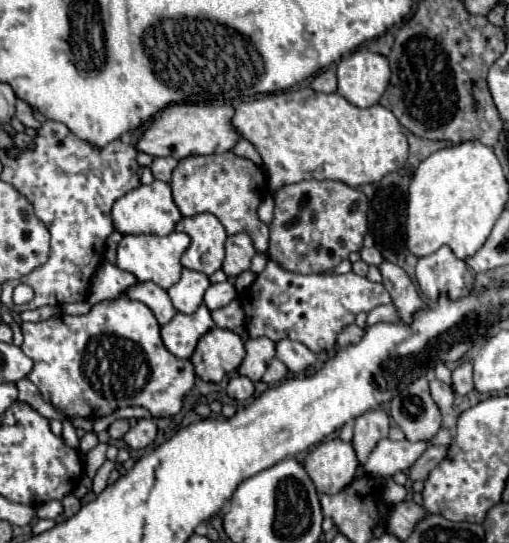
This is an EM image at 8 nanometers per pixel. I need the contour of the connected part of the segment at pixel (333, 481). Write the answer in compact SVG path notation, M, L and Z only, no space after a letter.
M331 439L319 443L305 457L303 465L319 493L339 493L339 489L345 489L353 481L359 461L353 443Z

